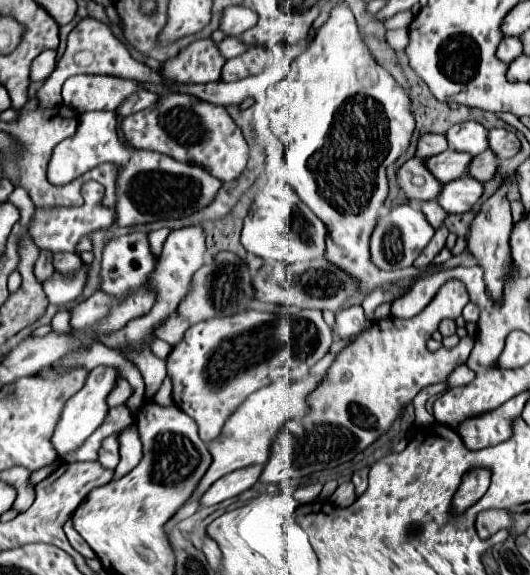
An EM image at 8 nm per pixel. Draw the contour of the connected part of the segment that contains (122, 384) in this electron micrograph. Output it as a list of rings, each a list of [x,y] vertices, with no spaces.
[[[120,376],[120,378],[116,380],[116,386],[112,388],[112,392],[108,394],[108,398],[106,398],[106,404],[108,404],[110,408],[116,408],[116,406],[124,404],[124,402],[128,400],[128,396],[130,396],[130,394],[132,394],[132,388],[130,388],[128,380]]]

